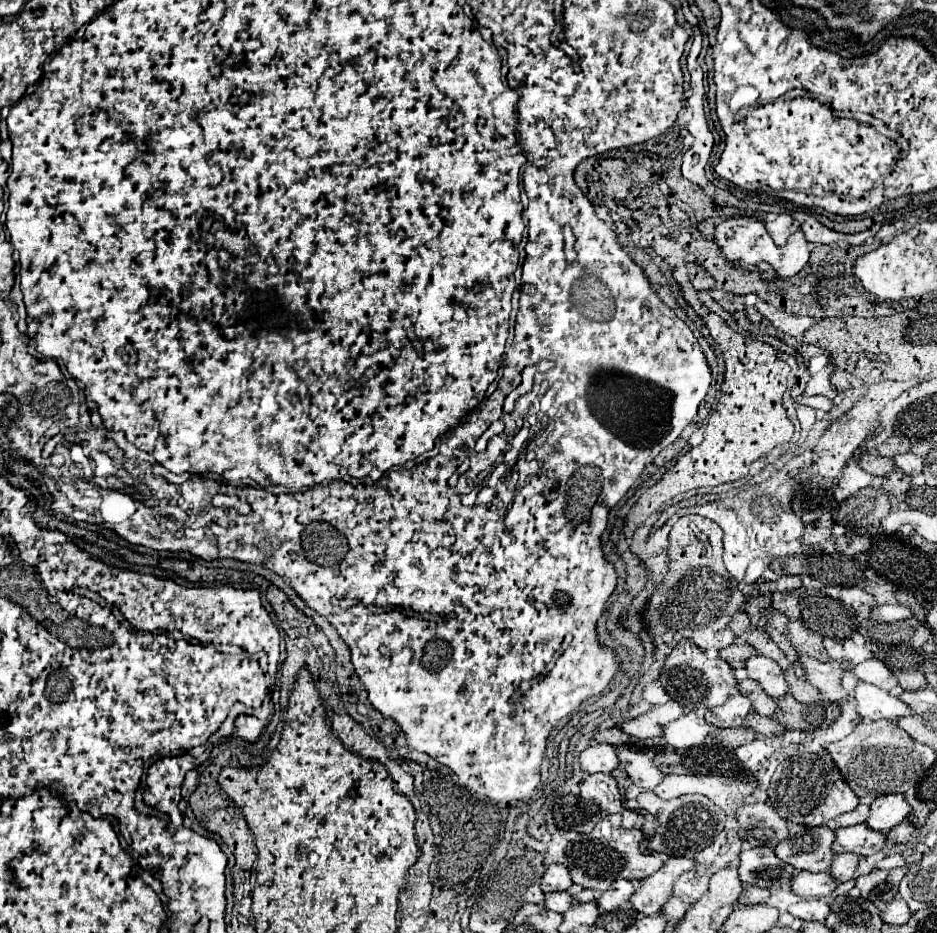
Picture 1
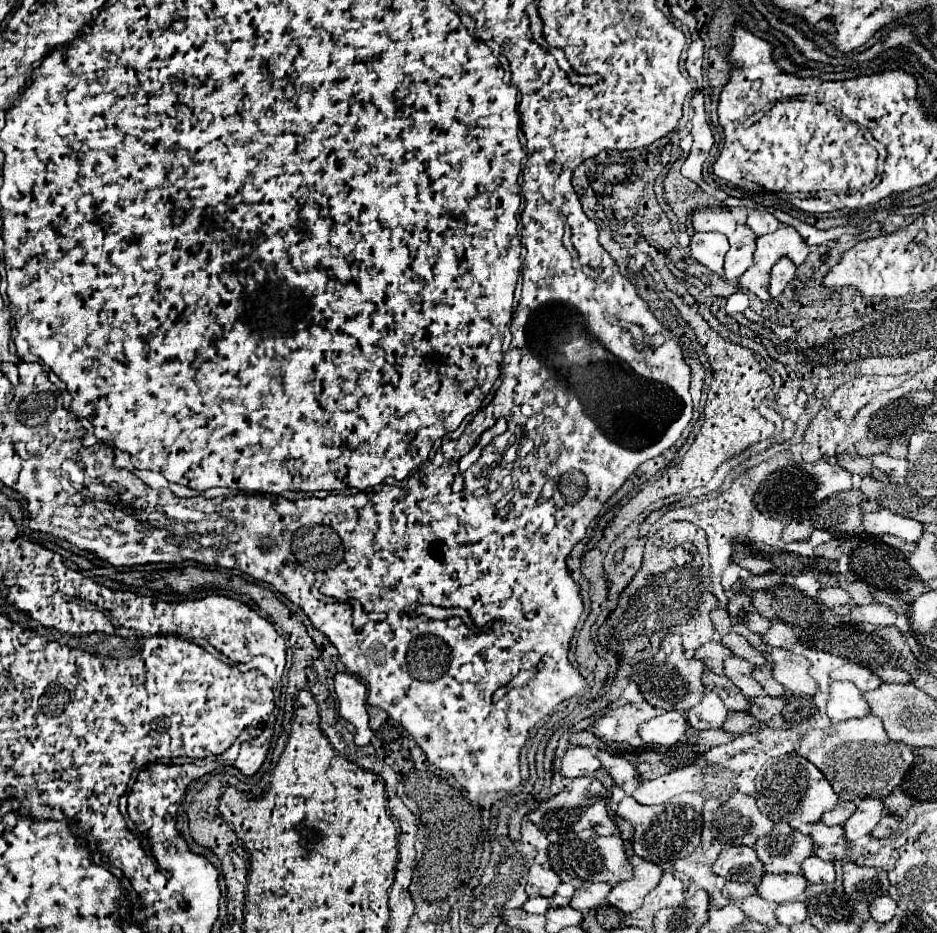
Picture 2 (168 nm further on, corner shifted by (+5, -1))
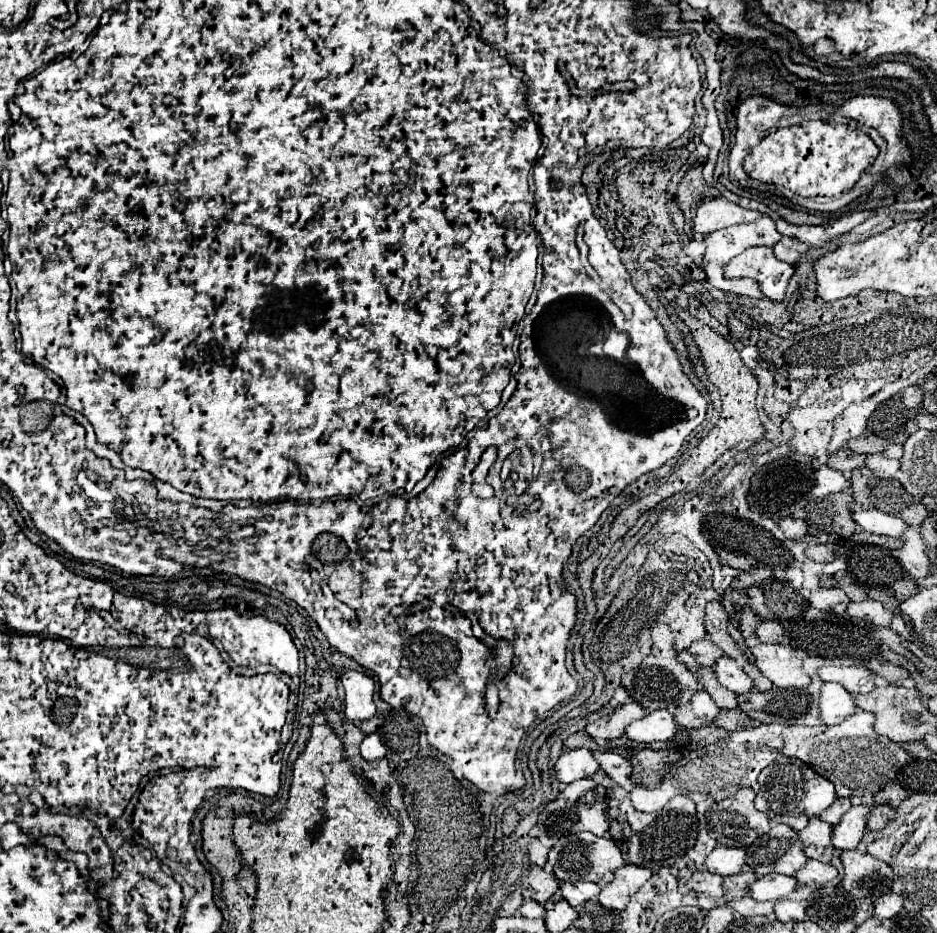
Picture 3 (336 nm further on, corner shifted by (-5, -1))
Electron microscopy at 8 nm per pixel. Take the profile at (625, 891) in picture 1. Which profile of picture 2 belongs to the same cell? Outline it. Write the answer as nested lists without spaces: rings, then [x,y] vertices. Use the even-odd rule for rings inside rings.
[[[585,883],[583,887],[575,889],[569,905],[577,911],[587,911],[591,907],[601,907],[607,905],[605,895],[611,891],[607,883]]]

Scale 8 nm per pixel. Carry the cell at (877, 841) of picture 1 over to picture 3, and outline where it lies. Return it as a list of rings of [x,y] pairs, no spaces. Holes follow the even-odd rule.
[[[811,817],[809,825],[799,831],[803,841],[803,849],[809,859],[817,859],[829,863],[835,855],[835,847],[831,847],[831,825],[823,823],[819,817]]]

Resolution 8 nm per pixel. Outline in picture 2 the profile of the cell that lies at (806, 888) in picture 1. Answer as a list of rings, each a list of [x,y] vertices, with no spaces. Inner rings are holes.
[[[765,875],[759,885],[757,885],[757,895],[775,901],[775,903],[785,903],[785,901],[795,901],[797,895],[805,891],[807,883],[803,875]]]

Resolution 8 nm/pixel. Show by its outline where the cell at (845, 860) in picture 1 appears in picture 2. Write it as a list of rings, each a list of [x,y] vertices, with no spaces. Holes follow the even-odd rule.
[[[813,855],[801,863],[801,875],[807,879],[807,883],[833,883],[835,867],[831,861],[821,861]]]

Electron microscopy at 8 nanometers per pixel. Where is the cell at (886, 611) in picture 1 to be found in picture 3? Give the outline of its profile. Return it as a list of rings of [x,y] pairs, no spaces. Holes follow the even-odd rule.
[[[865,601],[865,603],[849,603],[847,605],[847,613],[851,617],[857,617],[857,619],[867,619],[875,625],[881,625],[881,627],[889,627],[891,621],[893,621],[893,613],[887,611],[883,607],[883,603],[879,601]]]

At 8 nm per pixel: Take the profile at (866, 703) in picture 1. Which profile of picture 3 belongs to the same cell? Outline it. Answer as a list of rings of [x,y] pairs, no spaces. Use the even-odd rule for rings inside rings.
[[[823,683],[819,707],[825,725],[837,725],[847,719],[847,715],[853,715],[857,711],[853,695],[839,683]]]

